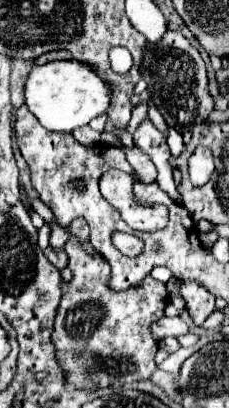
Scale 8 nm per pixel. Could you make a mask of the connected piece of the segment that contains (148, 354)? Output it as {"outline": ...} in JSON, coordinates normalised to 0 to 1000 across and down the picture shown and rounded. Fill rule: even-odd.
{"outline":[[[301,581],[284,615],[319,679],[293,689],[293,713],[240,777],[231,841],[293,934],[336,953],[424,953],[659,929],[686,904],[677,865],[694,855],[659,801],[712,777],[712,752],[738,738],[721,694],[633,679],[563,713],[493,713],[476,703],[485,654],[441,625],[380,625],[328,581]],[[328,669],[362,669],[354,689]]]}

